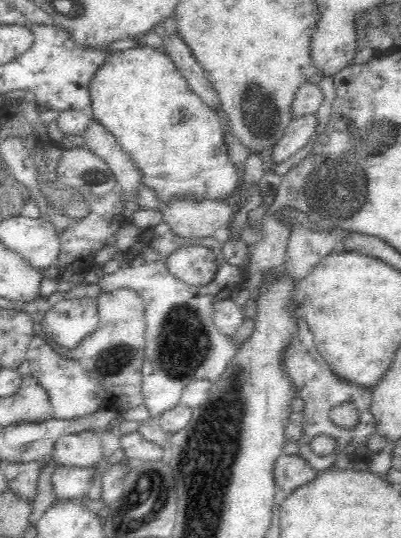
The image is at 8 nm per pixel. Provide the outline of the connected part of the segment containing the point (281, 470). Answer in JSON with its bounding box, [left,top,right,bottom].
[273,454,313,495]

